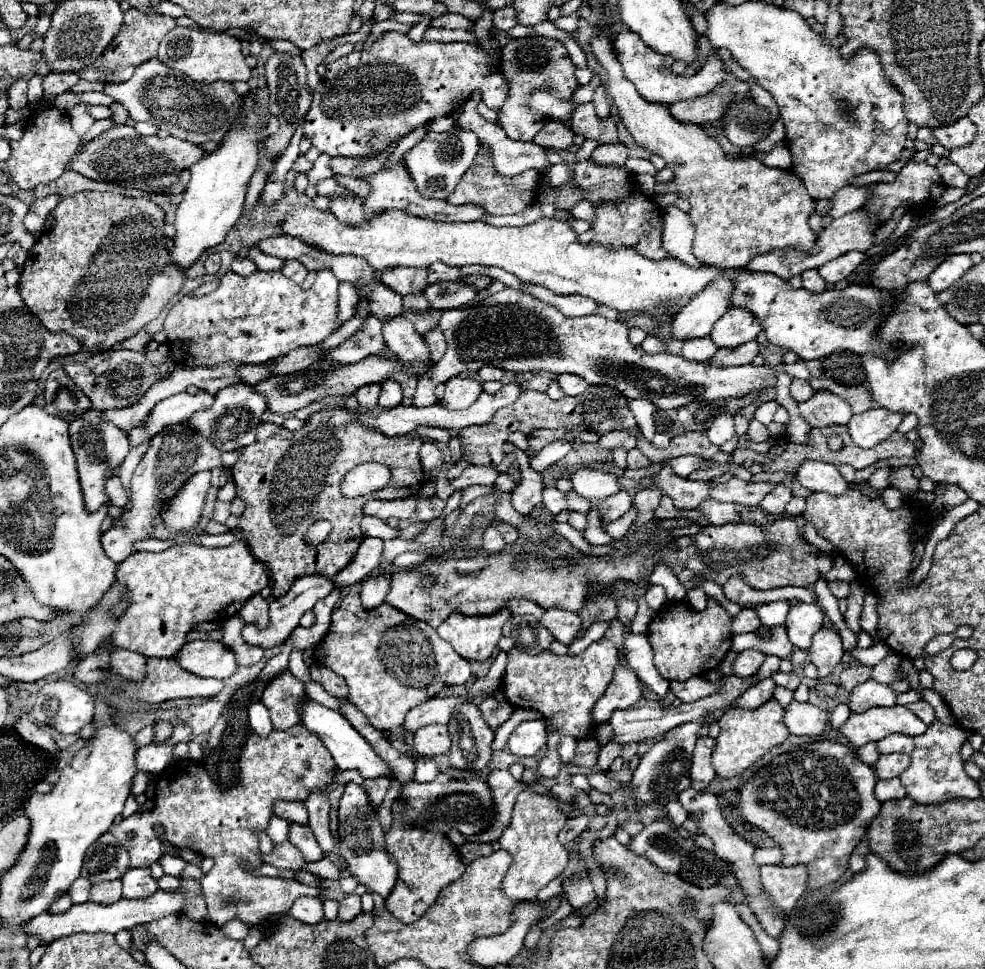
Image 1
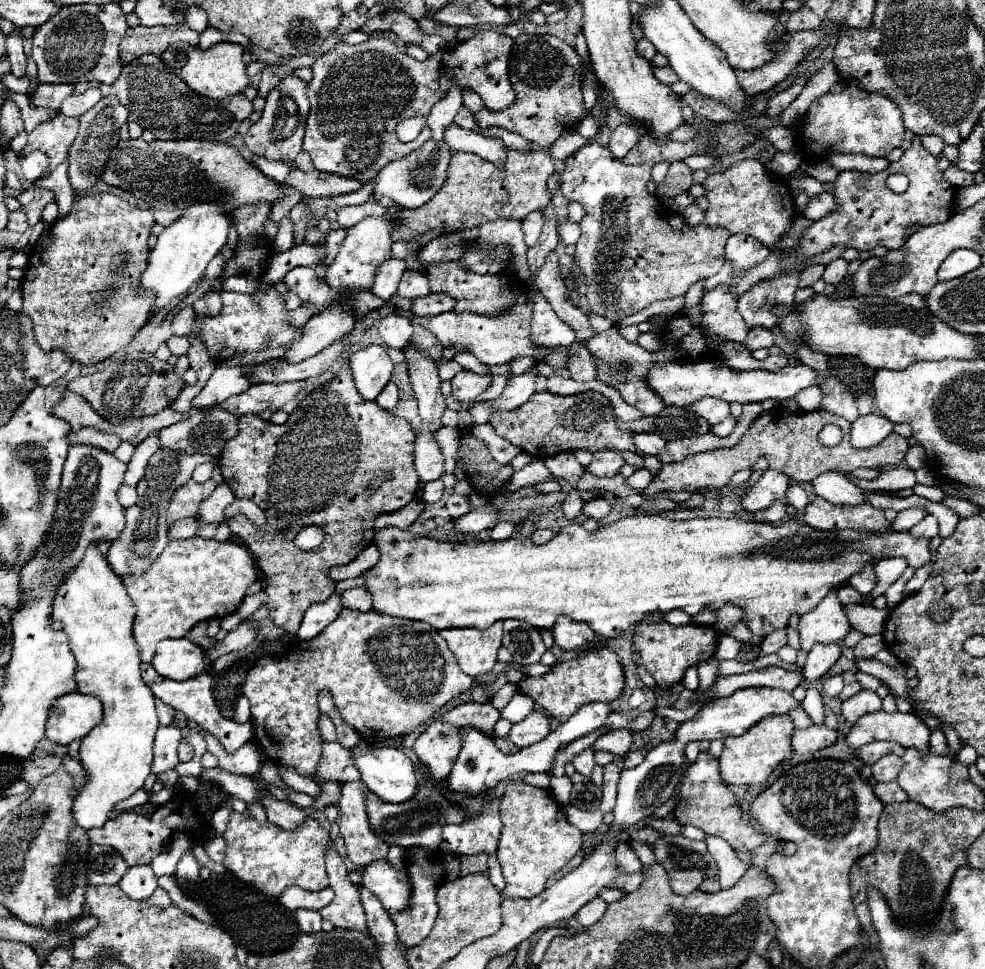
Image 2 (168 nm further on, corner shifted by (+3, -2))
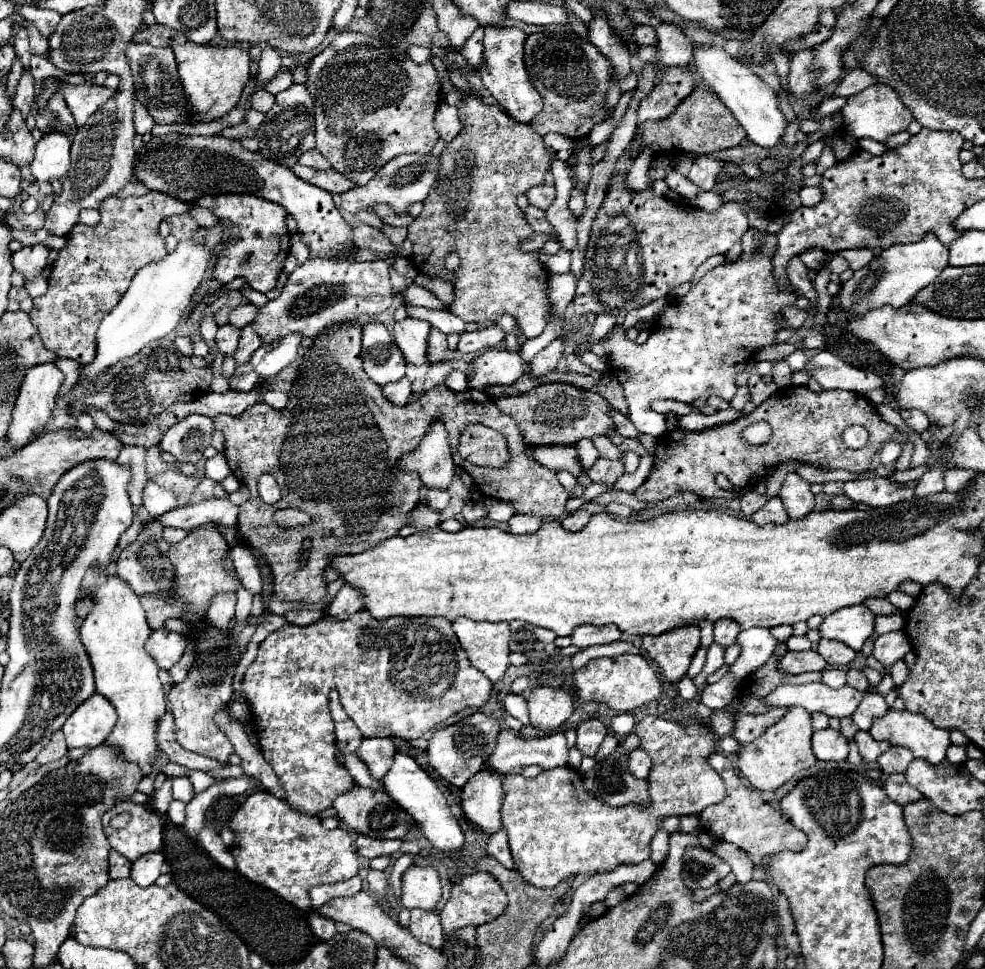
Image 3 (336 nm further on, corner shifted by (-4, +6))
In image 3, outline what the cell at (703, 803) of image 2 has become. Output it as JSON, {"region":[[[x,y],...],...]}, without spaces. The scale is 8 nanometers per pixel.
{"region":[[[713,752],[707,762],[711,764],[711,768],[715,768],[723,782],[725,782],[725,798],[719,802],[719,804],[713,804],[713,806],[707,806],[699,818],[701,818],[701,826],[709,832],[713,832],[719,840],[725,840],[725,842],[733,842],[735,846],[743,848],[749,852],[751,860],[755,864],[759,864],[765,856],[771,856],[771,854],[777,854],[777,852],[783,852],[783,850],[793,850],[793,852],[799,852],[805,848],[807,844],[807,836],[805,832],[801,832],[799,828],[795,828],[793,824],[789,824],[783,814],[775,808],[771,808],[755,788],[749,788],[743,778],[737,774],[735,770],[735,762],[727,756],[727,754],[721,754],[721,752]]]}

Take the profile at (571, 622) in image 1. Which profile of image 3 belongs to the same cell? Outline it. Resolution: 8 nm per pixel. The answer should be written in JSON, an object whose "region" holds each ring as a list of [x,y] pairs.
{"region":[[[577,626],[577,630],[573,630],[571,634],[571,642],[577,648],[587,648],[593,644],[609,644],[621,640],[621,632],[617,630],[617,626]]]}

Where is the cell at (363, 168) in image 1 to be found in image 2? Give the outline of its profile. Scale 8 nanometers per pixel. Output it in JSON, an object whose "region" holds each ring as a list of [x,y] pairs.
{"region":[[[292,170],[286,176],[286,184],[294,186],[304,196],[336,196],[346,192],[356,192],[362,188],[362,182],[354,182],[354,178],[338,178],[338,174],[330,172],[302,172]]]}

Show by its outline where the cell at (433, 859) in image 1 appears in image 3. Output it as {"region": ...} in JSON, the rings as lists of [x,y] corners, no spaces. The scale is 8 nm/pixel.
{"region":[[[411,910],[409,932],[423,944],[431,948],[441,948],[443,930],[439,922],[439,914],[435,910]]]}

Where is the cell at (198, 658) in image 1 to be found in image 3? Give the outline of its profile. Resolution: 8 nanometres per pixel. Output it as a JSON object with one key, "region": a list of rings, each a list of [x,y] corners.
{"region":[[[159,628],[159,630],[151,632],[151,638],[147,640],[145,648],[155,658],[159,668],[171,670],[181,660],[187,644],[189,644],[189,640],[183,634],[171,632],[167,628]]]}

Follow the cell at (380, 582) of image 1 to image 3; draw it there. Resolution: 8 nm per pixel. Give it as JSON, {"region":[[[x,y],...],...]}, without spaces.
{"region":[[[345,584],[335,600],[329,604],[329,616],[333,618],[349,618],[351,614],[363,610],[365,598],[361,598],[361,590],[353,590],[353,586]]]}

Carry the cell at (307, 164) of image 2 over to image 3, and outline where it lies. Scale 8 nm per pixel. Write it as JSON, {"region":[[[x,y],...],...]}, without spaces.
{"region":[[[315,148],[313,150],[307,150],[305,154],[301,154],[299,158],[299,164],[305,164],[305,166],[313,166],[313,168],[321,168],[321,170],[327,170],[331,168],[331,164],[323,158],[321,152],[317,152]]]}

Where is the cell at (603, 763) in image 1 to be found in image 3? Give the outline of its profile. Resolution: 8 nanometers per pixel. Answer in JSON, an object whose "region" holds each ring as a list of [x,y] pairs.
{"region":[[[607,734],[605,736],[605,740],[601,742],[601,746],[599,746],[599,750],[597,750],[597,754],[595,754],[595,758],[597,760],[603,760],[603,758],[607,758],[615,748],[617,748],[617,738],[615,738],[615,734]]]}

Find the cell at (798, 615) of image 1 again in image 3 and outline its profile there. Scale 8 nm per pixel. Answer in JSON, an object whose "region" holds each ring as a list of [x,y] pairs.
{"region":[[[845,606],[825,616],[819,634],[827,640],[839,640],[851,646],[853,650],[861,650],[863,642],[873,634],[873,614],[865,610],[865,606]]]}

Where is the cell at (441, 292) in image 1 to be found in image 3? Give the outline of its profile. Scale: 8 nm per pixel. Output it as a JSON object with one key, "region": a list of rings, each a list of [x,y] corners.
{"region":[[[413,284],[411,288],[407,288],[407,290],[405,290],[403,298],[405,298],[405,302],[409,302],[409,304],[413,304],[413,306],[445,308],[445,304],[443,304],[435,294],[431,294],[429,290],[425,290],[425,288],[421,288],[421,286],[415,286],[415,284]]]}

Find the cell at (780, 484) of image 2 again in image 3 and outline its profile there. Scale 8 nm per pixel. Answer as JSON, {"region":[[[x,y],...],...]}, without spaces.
{"region":[[[797,472],[787,474],[787,478],[781,484],[779,498],[791,520],[799,520],[799,518],[807,516],[815,504],[813,494],[809,490],[809,482],[803,480]]]}

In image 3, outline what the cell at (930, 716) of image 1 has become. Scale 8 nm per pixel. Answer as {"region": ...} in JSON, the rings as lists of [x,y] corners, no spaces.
{"region":[[[951,744],[949,750],[947,750],[947,760],[949,760],[949,762],[957,762],[957,764],[965,762],[965,760],[967,760],[967,752],[965,752],[965,748],[963,748],[963,746],[955,746],[955,744]]]}

